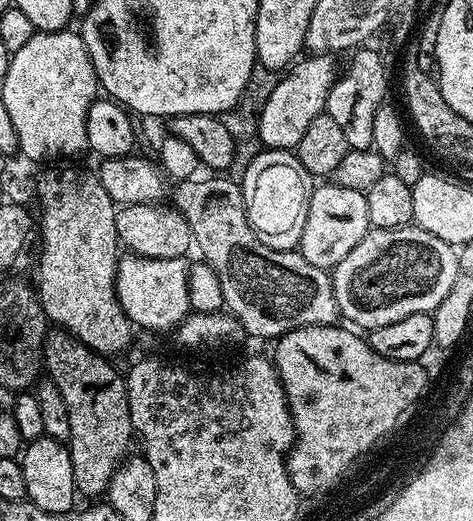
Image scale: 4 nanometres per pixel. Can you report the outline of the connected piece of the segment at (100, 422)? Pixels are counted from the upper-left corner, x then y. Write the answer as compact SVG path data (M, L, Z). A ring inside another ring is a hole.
M63 330L49 331L48 339L44 341L43 367L46 369L47 379L52 380L62 394L70 416L70 436L66 443L72 454L76 490L81 497L103 497L108 491L110 478L129 455L128 447L131 446L132 440L134 444L134 429L128 405L128 386L122 372L112 364L115 363L111 359L101 356L98 352L90 351L82 341L76 340Z

